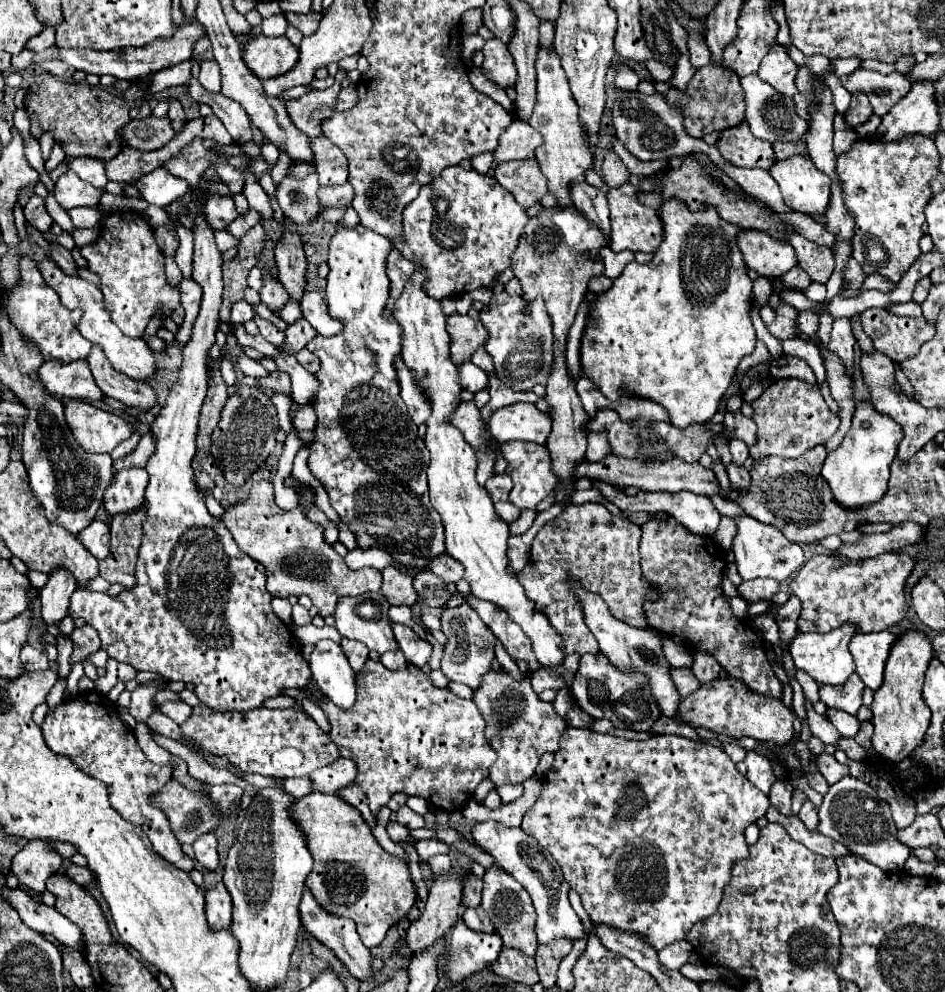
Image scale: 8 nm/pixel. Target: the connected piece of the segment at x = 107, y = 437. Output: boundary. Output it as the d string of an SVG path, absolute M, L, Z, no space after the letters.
M80 399L66 401L64 413L66 413L66 423L68 423L72 435L76 435L76 441L88 453L110 453L112 447L116 447L118 443L122 443L124 439L128 439L134 433L134 421L118 417L114 413L108 413L104 409L98 409L98 407L90 405L86 401L80 401Z

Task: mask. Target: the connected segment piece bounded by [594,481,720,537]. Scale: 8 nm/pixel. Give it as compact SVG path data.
M594 481L594 489L598 489L604 495L604 499L614 503L620 511L650 511L650 513L666 511L680 525L684 525L688 531L692 531L694 535L700 535L700 537L714 535L714 531L718 529L718 523L720 523L720 513L716 511L712 501L704 495L696 495L696 493L690 493L690 491L680 491L680 493L674 493L674 495L672 493L646 493L646 491L642 491L636 497L628 497L624 491L620 491L620 489L616 489L608 483L598 483L598 481Z

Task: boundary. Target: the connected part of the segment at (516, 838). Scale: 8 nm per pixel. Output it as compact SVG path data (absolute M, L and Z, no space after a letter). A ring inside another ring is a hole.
M496 821L476 823L470 833L472 833L472 839L484 851L488 851L496 859L496 863L508 875L512 875L530 893L534 909L538 913L538 919L536 919L538 943L548 943L548 941L552 941L556 937L580 939L584 935L580 917L576 915L576 911L572 909L572 905L568 901L570 887L568 887L566 879L562 877L562 869L554 861L554 857L544 847L540 847L536 843L536 839L532 839L530 835L526 835L520 827L512 829L512 827L504 827L502 823L496 823Z

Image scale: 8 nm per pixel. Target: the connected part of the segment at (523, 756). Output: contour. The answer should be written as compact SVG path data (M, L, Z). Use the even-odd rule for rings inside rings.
M490 671L476 689L474 703L486 719L486 737L498 753L498 759L490 769L490 779L496 787L504 783L522 783L534 775L534 769L544 753L558 751L558 741L566 723L556 715L552 703L538 699L530 687L530 677L516 681L506 671Z

